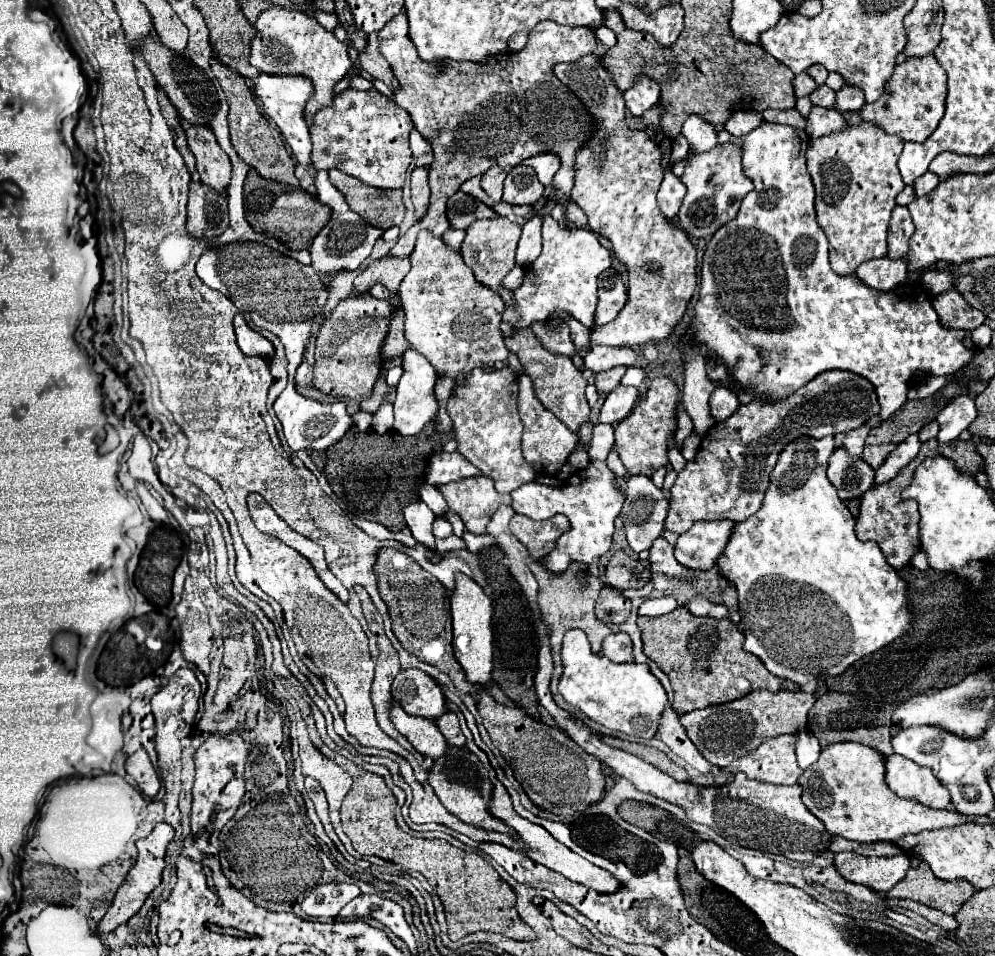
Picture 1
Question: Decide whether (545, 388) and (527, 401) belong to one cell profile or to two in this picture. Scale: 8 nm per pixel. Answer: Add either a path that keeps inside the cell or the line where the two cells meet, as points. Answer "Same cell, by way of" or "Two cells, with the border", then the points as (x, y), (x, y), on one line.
Two cells, with the border (523, 374), (529, 375), (532, 378), (536, 397), (542, 402), (542, 405), (558, 417), (570, 431), (578, 434)

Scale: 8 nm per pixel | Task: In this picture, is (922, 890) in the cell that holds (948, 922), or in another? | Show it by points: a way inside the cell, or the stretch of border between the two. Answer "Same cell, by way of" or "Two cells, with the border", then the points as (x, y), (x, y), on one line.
Two cells, with the border (898, 900), (911, 899), (912, 901), (923, 903), (924, 905), (931, 907), (932, 909), (939, 909), (940, 911), (946, 913), (946, 915), (954, 916)

